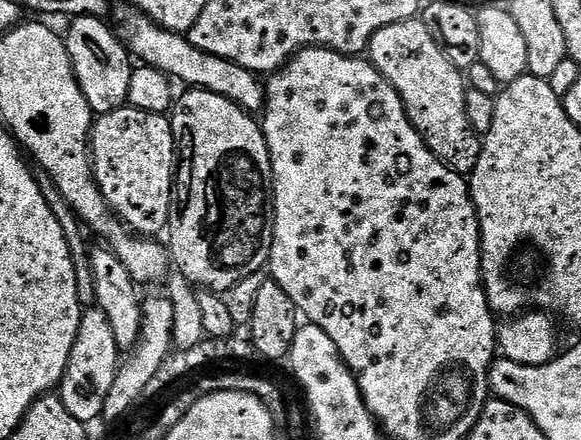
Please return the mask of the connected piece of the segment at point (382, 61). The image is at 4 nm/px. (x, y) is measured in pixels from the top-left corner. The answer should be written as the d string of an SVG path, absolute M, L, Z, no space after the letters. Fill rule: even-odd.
M412 20L389 24L385 28L381 28L371 41L369 60L401 96L407 118L413 124L415 131L423 137L423 143L458 174L470 175L479 159L481 138L469 124L469 116L465 116L465 96L469 86L465 81L464 71L453 65L449 56L445 56L445 52L437 44L437 40L433 40L433 32L429 32L426 24L421 20Z

